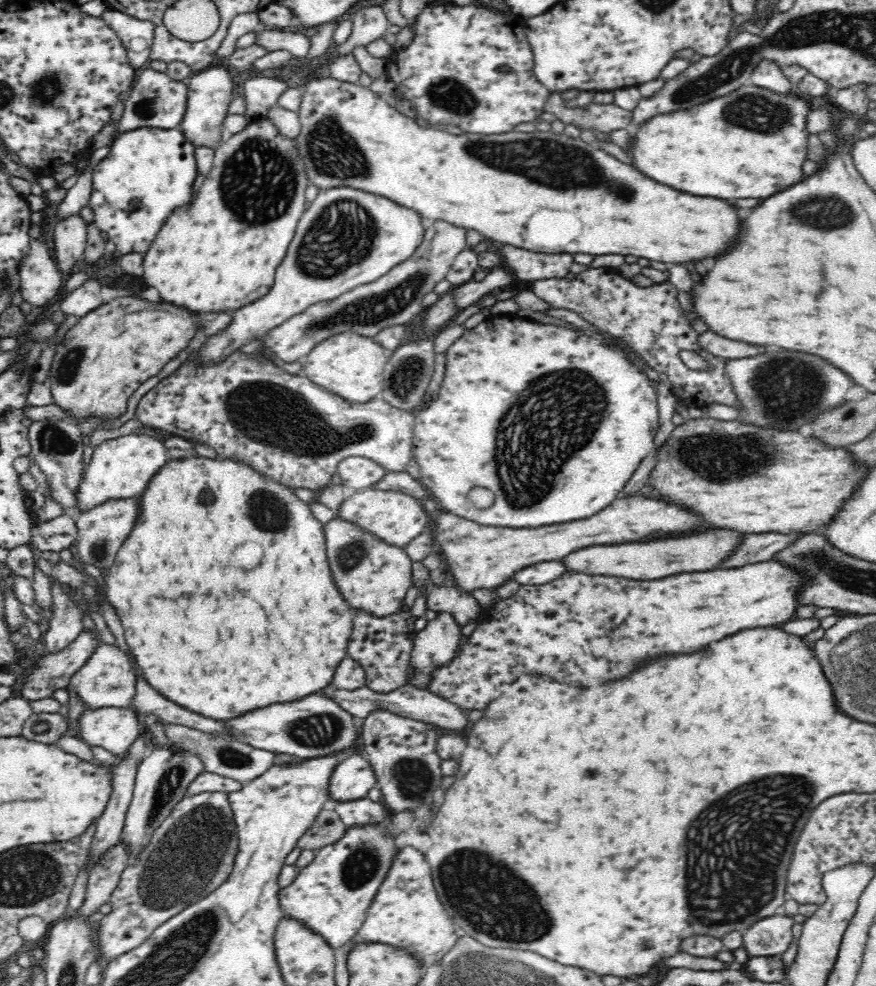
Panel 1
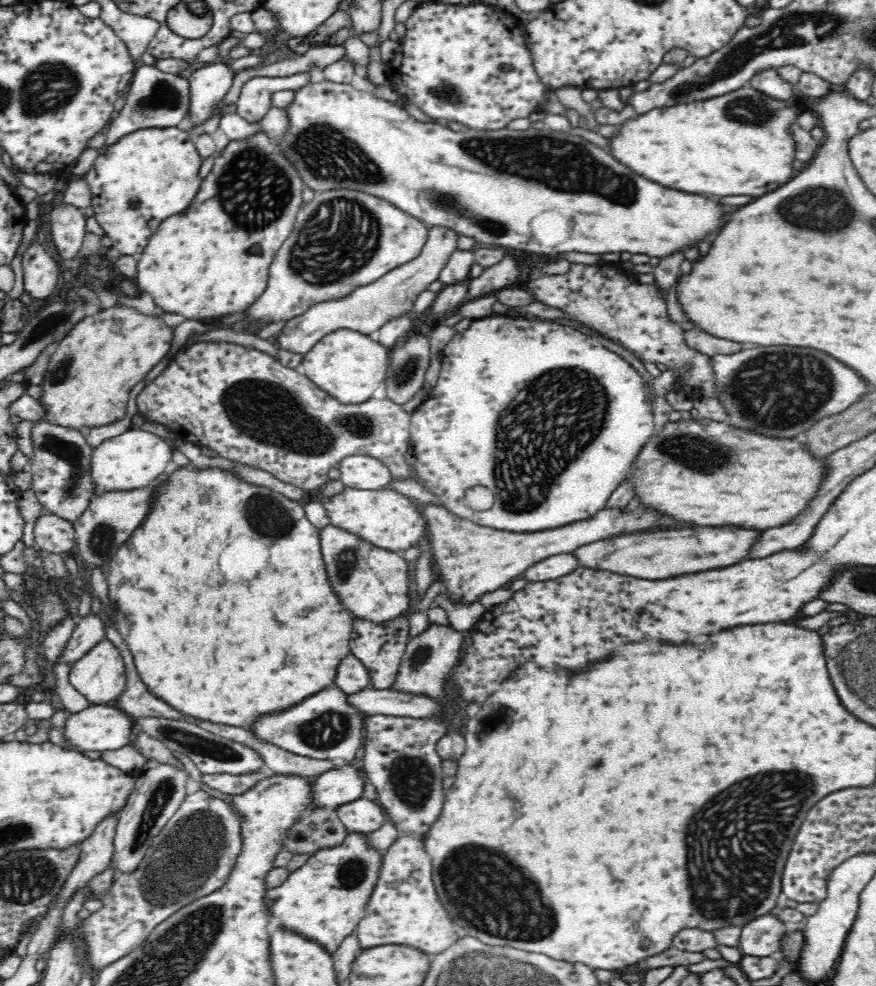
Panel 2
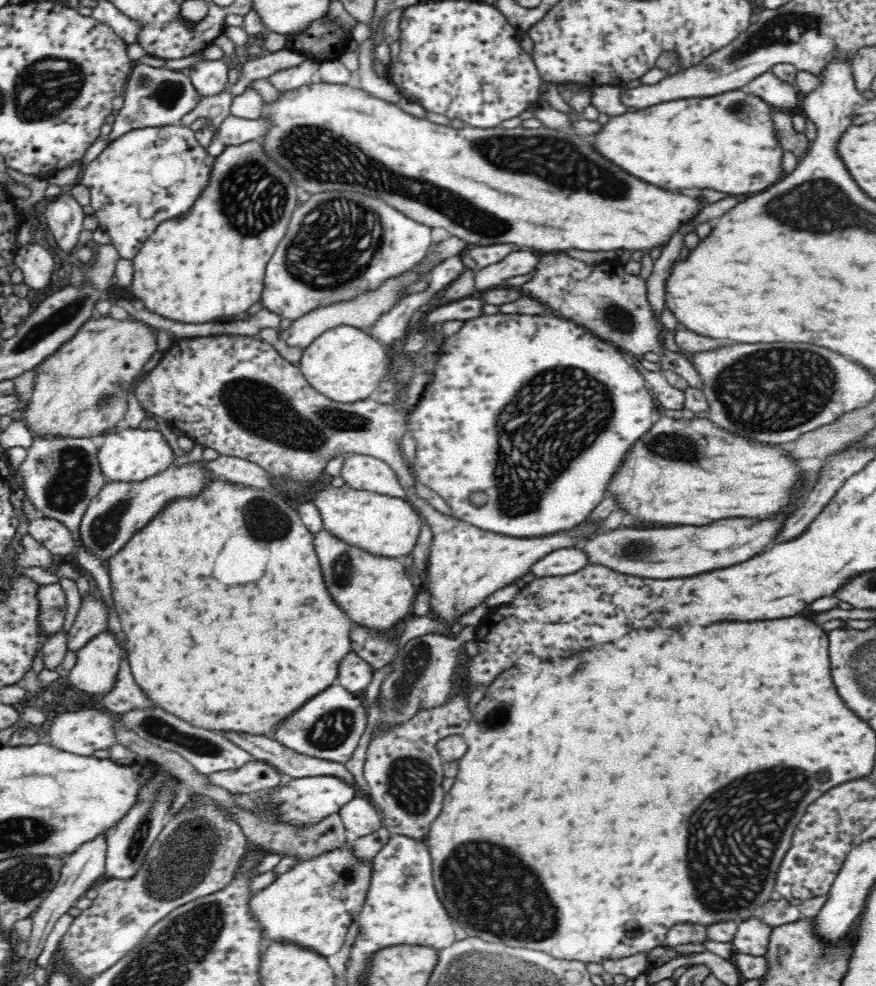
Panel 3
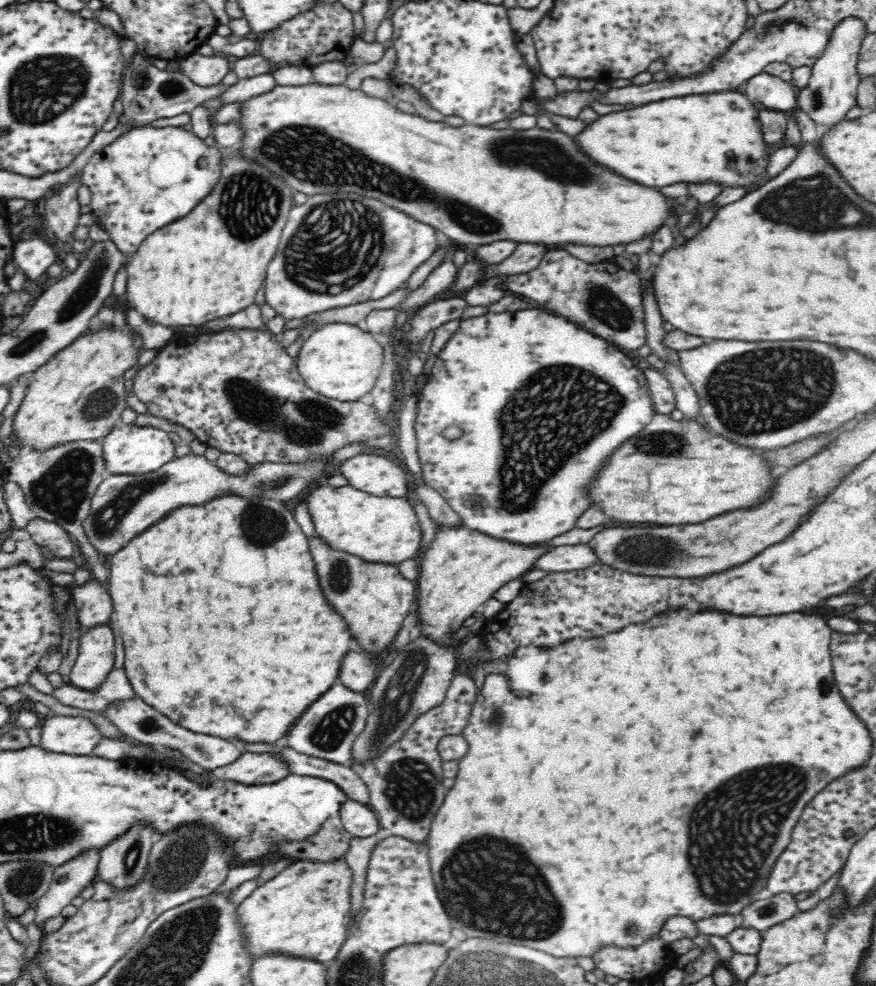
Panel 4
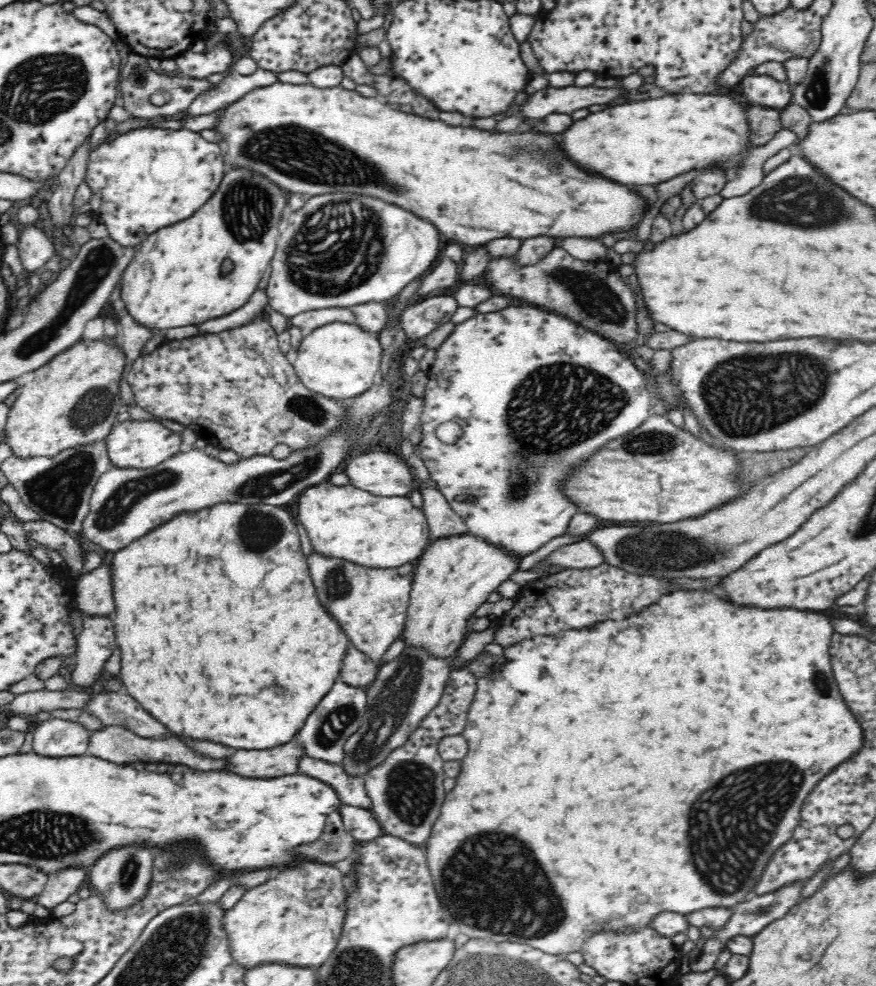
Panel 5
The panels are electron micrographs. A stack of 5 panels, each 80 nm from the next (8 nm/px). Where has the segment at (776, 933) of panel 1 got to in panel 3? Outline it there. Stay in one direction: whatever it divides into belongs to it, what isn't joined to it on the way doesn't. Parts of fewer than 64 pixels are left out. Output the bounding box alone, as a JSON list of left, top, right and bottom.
[732,916,776,956]

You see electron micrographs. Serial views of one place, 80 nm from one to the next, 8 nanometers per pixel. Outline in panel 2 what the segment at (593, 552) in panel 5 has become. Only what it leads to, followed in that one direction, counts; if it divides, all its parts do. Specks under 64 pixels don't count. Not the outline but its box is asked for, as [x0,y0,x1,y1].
[521,554,578,582]

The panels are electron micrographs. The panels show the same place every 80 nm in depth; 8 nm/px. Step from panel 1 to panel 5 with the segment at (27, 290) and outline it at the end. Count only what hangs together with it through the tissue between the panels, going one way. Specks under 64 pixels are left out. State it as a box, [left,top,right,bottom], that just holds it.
[16,225,56,275]

